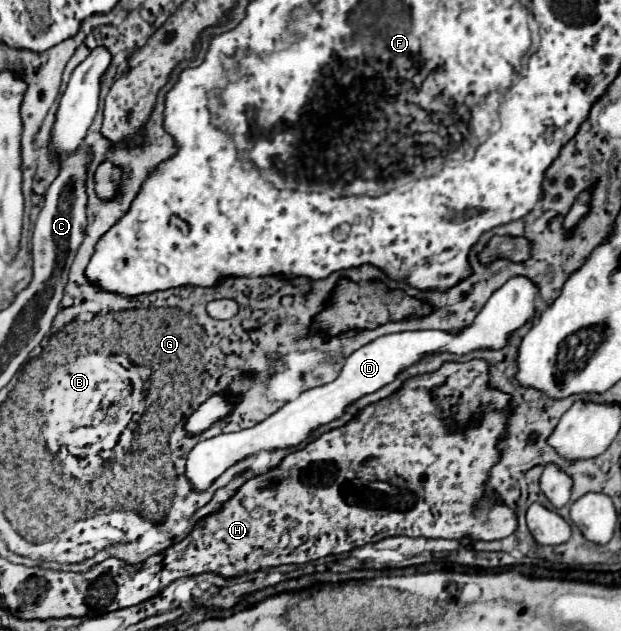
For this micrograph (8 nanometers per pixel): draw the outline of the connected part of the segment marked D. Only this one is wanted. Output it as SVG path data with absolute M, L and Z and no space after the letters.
M512 276L502 288L498 288L490 300L484 304L484 308L478 312L474 322L460 332L444 332L444 330L414 330L414 332L396 332L380 336L366 346L358 348L348 356L348 362L344 364L340 376L324 386L304 390L296 400L290 400L284 404L278 412L274 412L264 422L256 424L254 428L232 432L232 434L218 434L210 440L200 440L186 460L186 478L192 484L194 492L204 492L222 472L226 472L236 462L260 452L260 450L284 450L284 448L296 448L300 442L304 442L314 430L320 426L344 416L344 410L350 408L356 400L360 400L366 394L372 394L380 390L382 386L396 380L396 376L410 366L424 360L424 356L432 354L470 354L472 350L502 350L510 336L522 328L528 320L536 314L536 298L540 294L540 288L536 282L532 282L526 276Z

